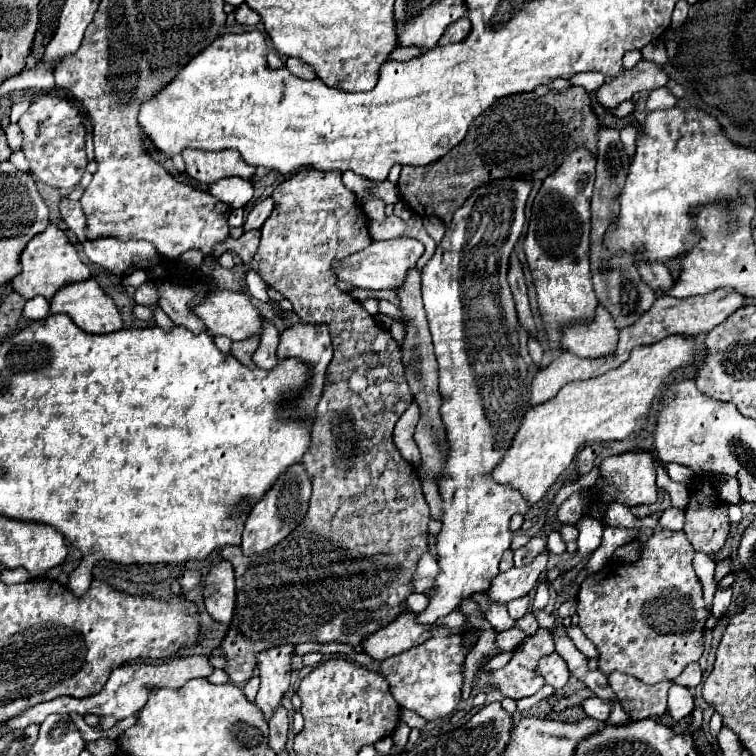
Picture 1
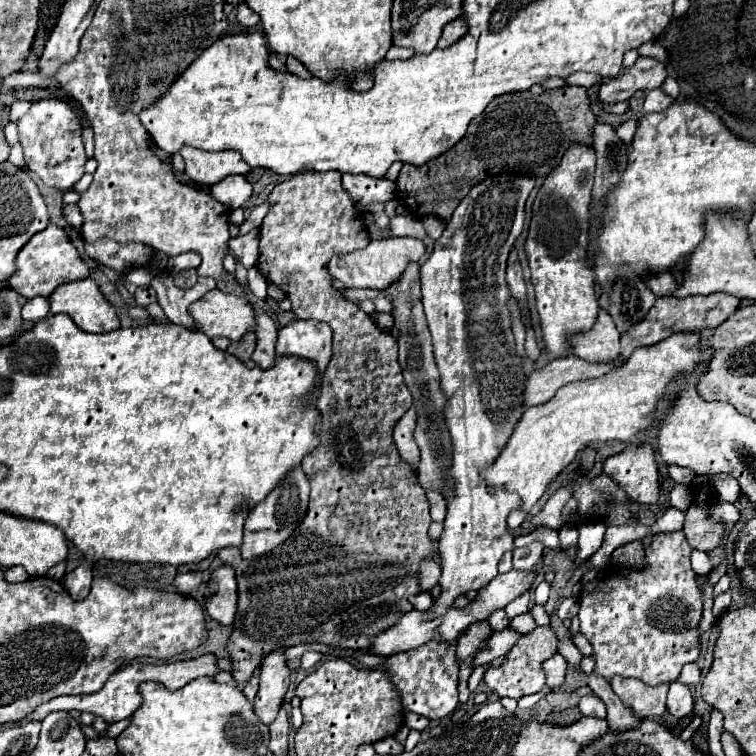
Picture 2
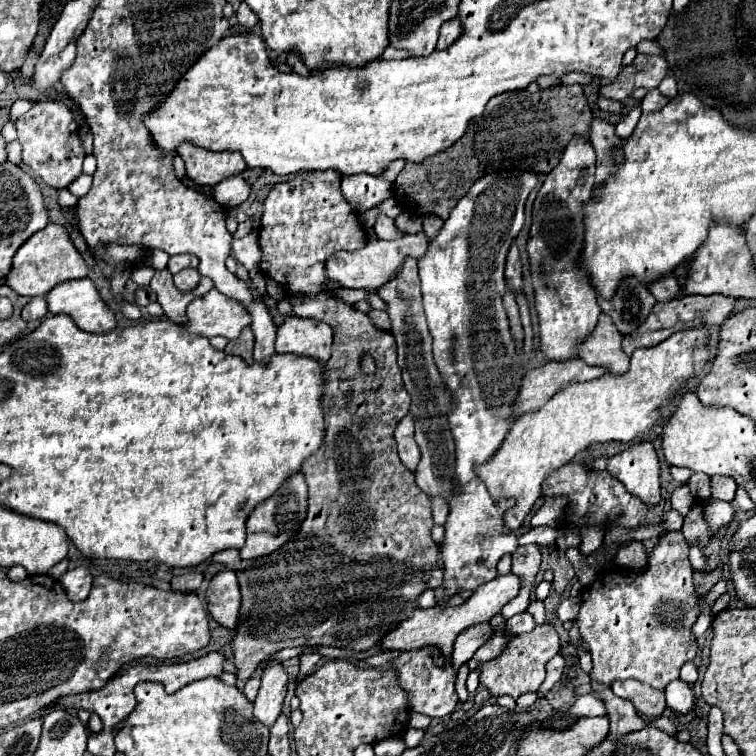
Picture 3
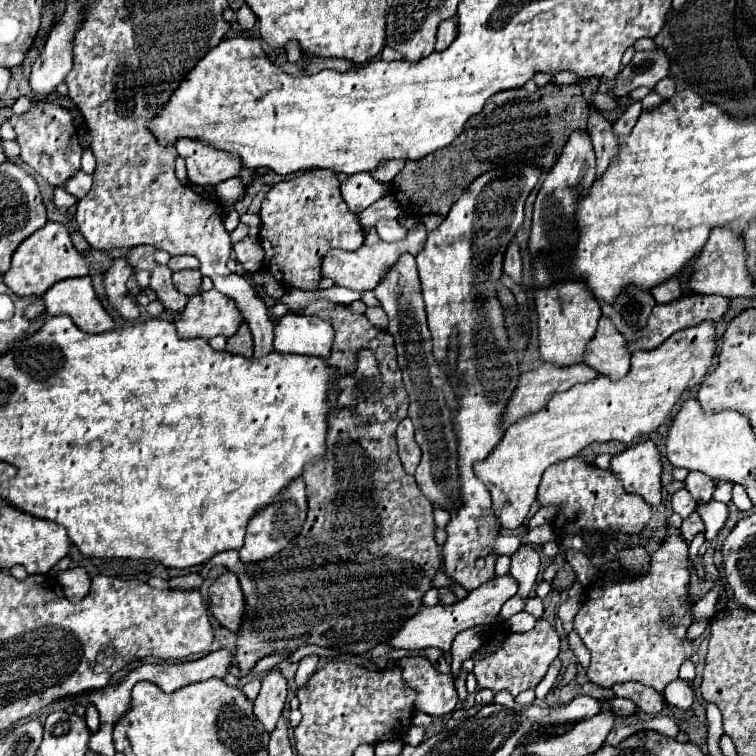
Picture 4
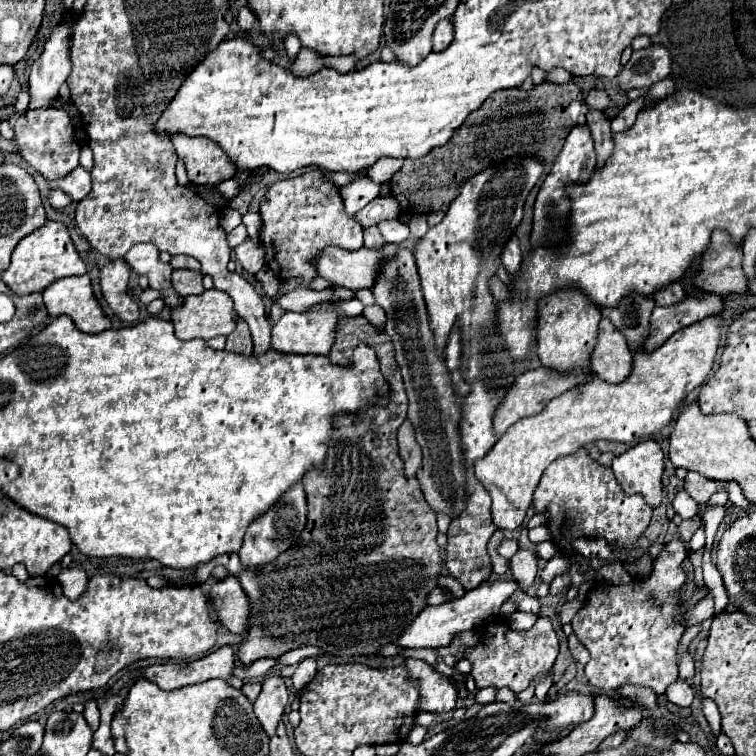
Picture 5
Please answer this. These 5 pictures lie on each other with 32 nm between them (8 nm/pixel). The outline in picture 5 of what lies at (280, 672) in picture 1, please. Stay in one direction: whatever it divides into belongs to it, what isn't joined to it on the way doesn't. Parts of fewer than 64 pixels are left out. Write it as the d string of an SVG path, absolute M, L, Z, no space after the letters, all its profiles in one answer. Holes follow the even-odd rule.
M268 674L262 682L262 692L254 702L254 714L260 720L264 732L274 736L274 730L288 704L288 688L278 674Z

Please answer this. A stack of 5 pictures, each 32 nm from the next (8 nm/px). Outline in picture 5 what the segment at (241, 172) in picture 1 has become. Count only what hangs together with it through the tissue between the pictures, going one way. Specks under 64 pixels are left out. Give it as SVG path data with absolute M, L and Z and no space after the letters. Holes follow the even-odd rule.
M174 134L172 144L176 156L186 164L188 180L194 184L220 184L236 174L234 164L214 140Z

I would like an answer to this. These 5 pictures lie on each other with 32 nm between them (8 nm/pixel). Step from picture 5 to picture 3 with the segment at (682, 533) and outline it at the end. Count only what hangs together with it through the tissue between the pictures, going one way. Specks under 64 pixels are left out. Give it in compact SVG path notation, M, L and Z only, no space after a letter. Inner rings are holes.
M696 500L690 514L684 518L682 534L688 540L688 544L694 544L694 542L700 542L700 546L708 544L710 534L708 534L708 526L706 526L706 522L702 518L702 502L700 500Z

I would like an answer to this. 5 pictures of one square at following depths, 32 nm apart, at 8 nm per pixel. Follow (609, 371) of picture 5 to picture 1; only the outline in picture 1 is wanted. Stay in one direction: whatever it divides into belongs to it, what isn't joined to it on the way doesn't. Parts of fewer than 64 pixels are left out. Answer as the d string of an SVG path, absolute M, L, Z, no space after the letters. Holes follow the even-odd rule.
M598 306L594 324L572 326L562 336L562 344L568 352L582 358L606 358L608 354L616 352L618 330L606 308Z

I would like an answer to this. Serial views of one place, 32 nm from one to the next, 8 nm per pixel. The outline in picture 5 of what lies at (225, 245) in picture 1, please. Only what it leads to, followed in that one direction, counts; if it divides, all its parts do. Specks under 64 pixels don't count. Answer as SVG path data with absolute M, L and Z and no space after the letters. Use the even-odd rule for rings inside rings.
M248 238L236 248L236 258L248 274L256 274L264 268L264 248L258 238Z

